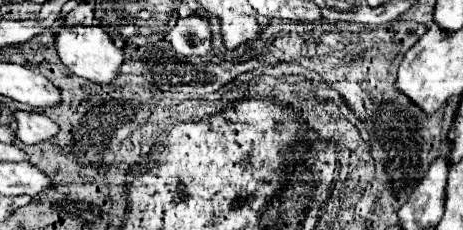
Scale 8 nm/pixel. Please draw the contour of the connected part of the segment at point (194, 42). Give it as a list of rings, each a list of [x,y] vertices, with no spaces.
[[[203,17],[179,19],[167,33],[167,41],[181,55],[207,55],[211,51],[209,21]]]

